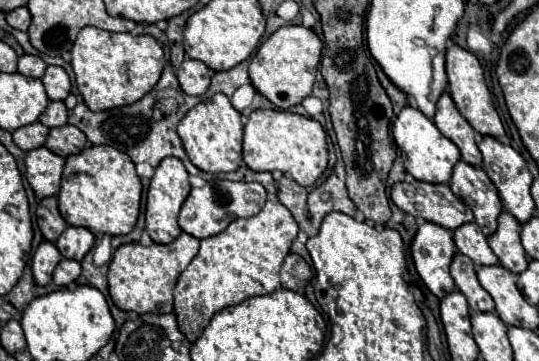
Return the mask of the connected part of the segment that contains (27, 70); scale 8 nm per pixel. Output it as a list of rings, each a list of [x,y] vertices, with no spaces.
[[[23,55],[19,59],[19,73],[21,75],[41,79],[43,73],[45,73],[45,69],[47,69],[47,65],[39,57],[35,57],[35,55]]]

